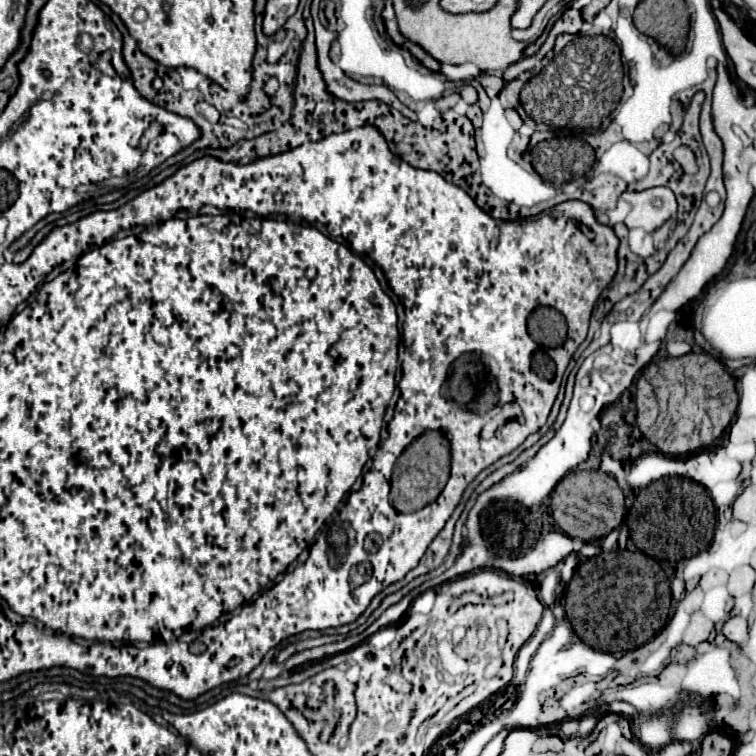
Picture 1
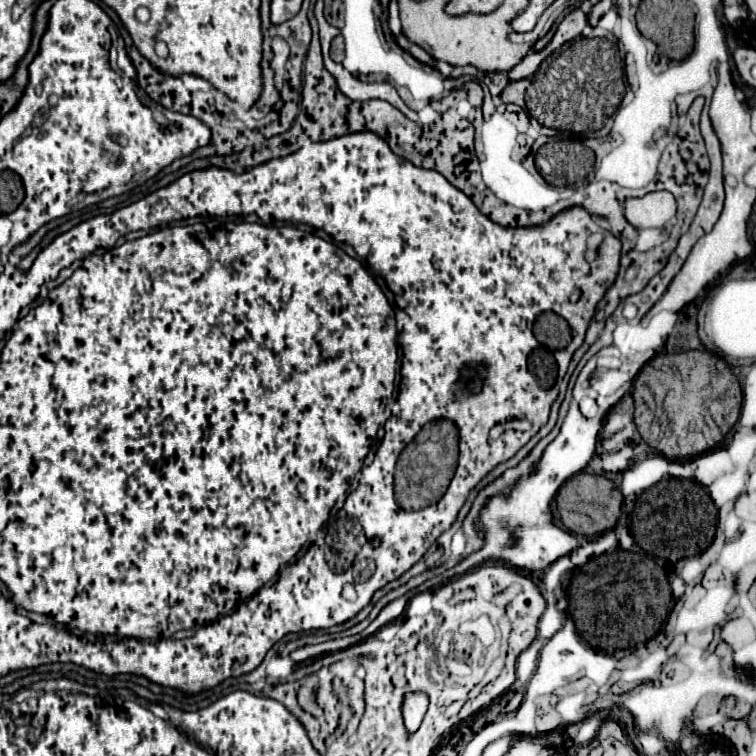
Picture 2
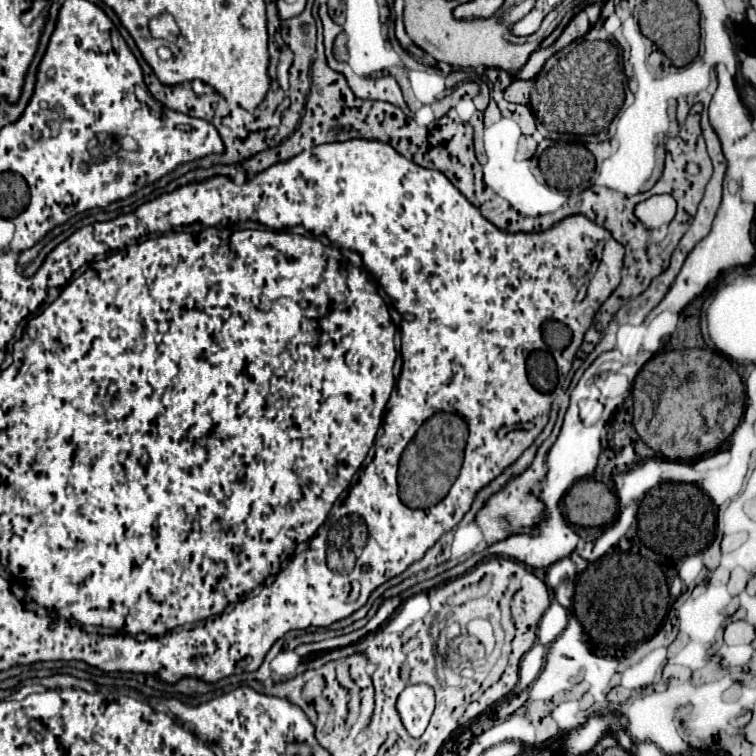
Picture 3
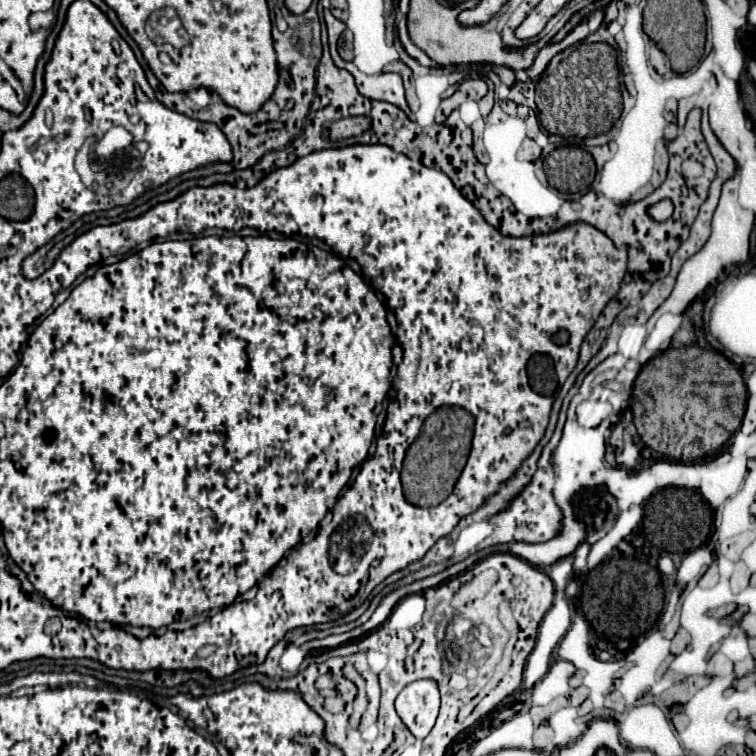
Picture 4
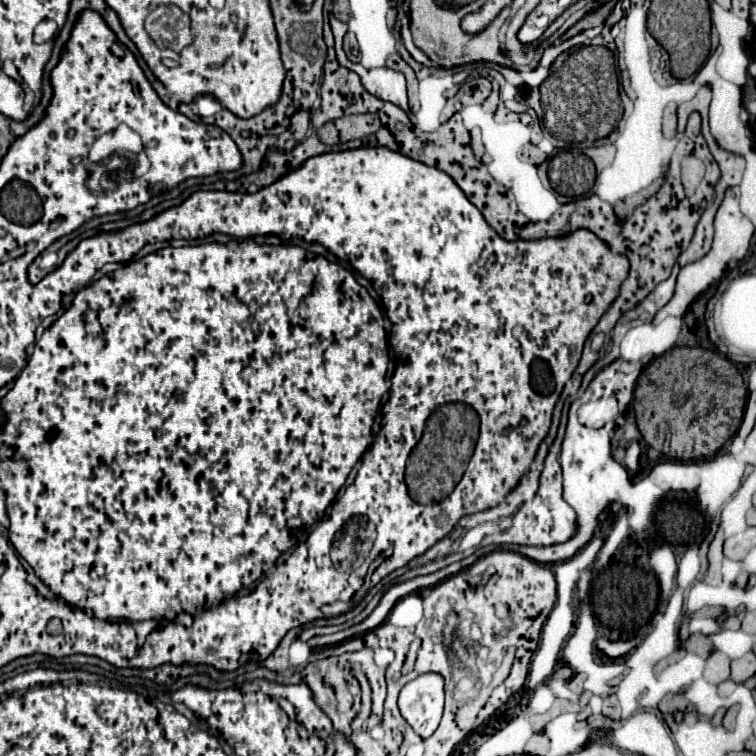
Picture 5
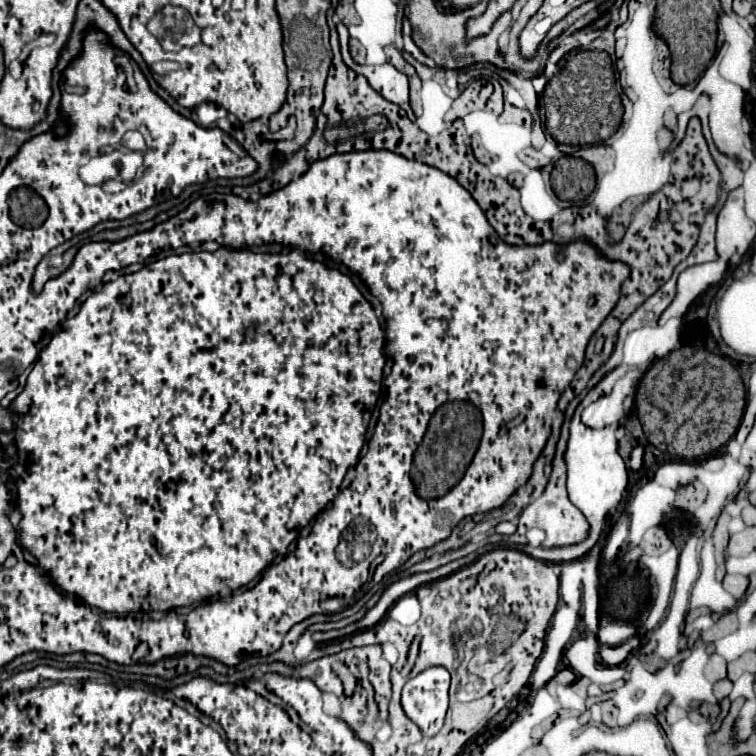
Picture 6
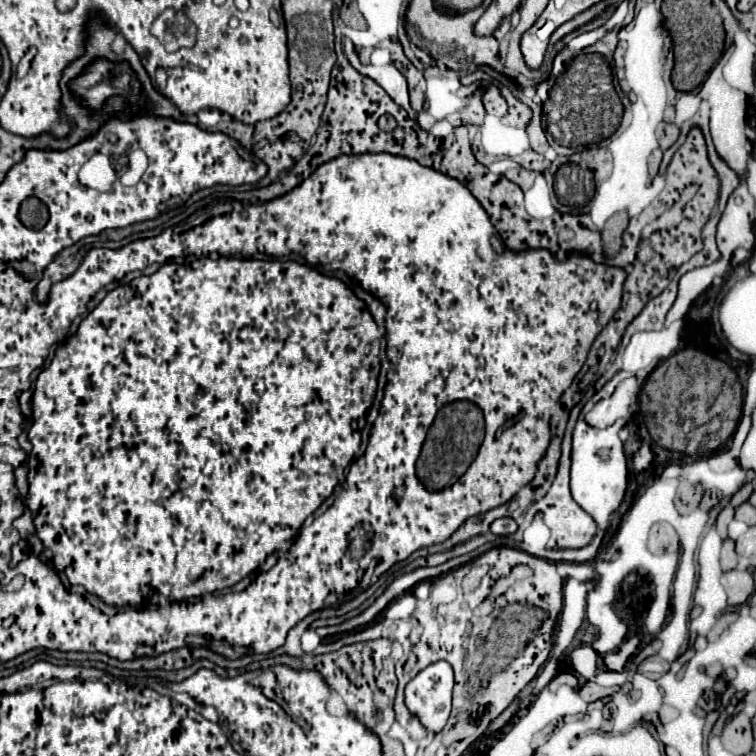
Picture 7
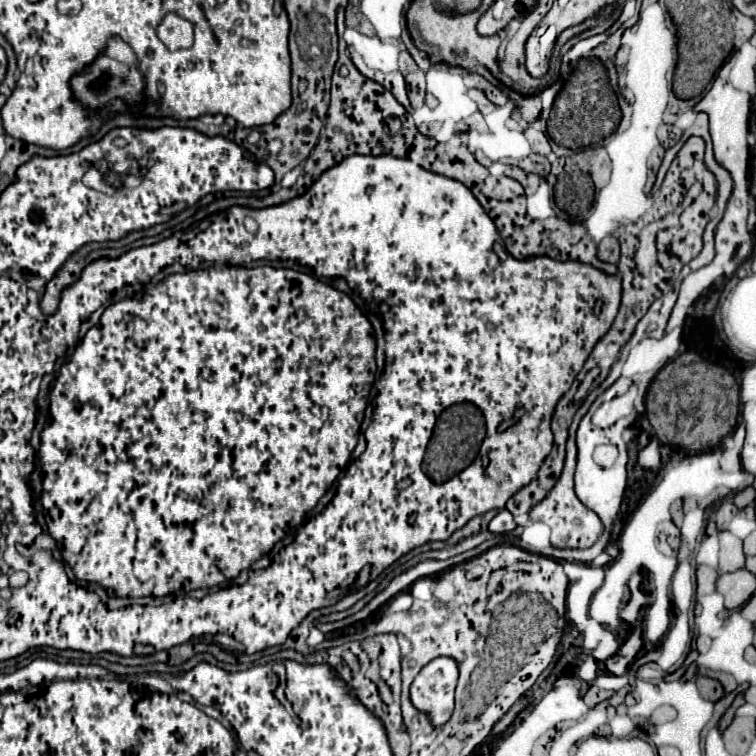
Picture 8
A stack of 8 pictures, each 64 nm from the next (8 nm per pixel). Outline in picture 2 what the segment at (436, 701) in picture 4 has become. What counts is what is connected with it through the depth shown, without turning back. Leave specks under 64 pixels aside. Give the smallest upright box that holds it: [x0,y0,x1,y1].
[402,694,428,732]

